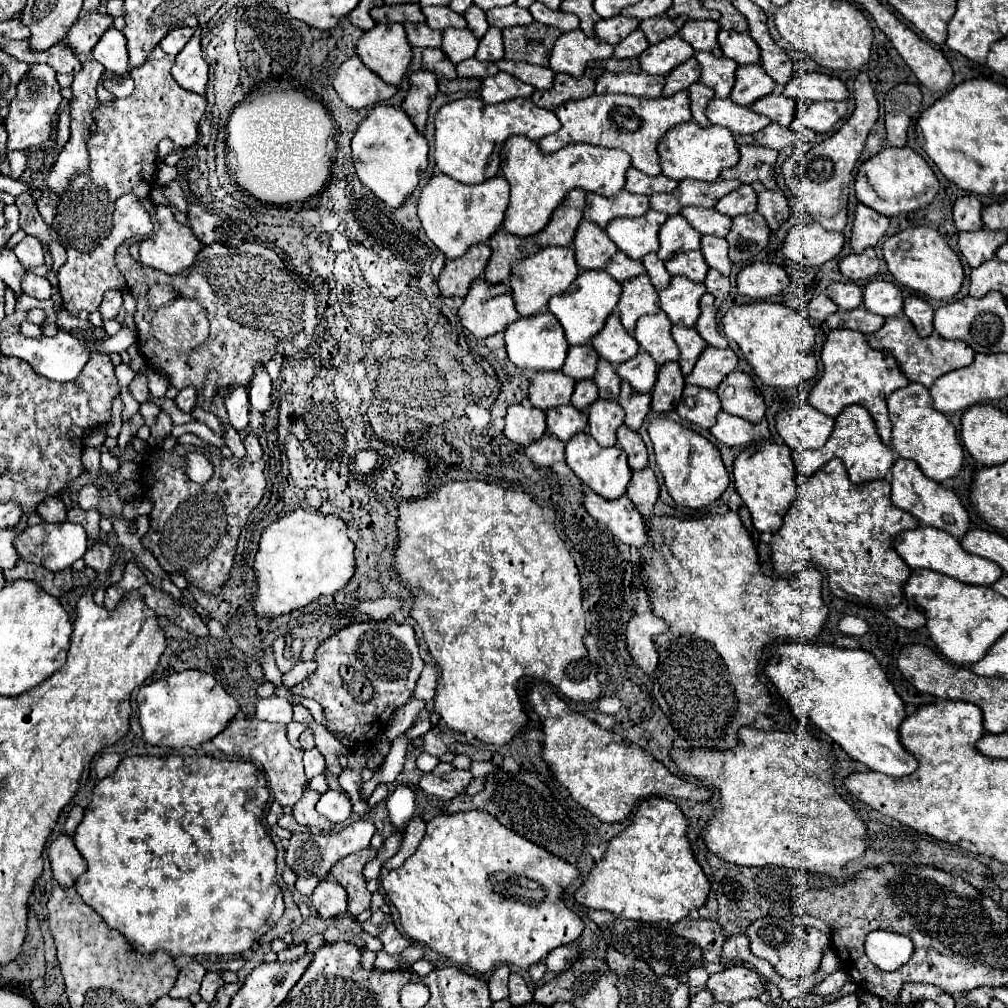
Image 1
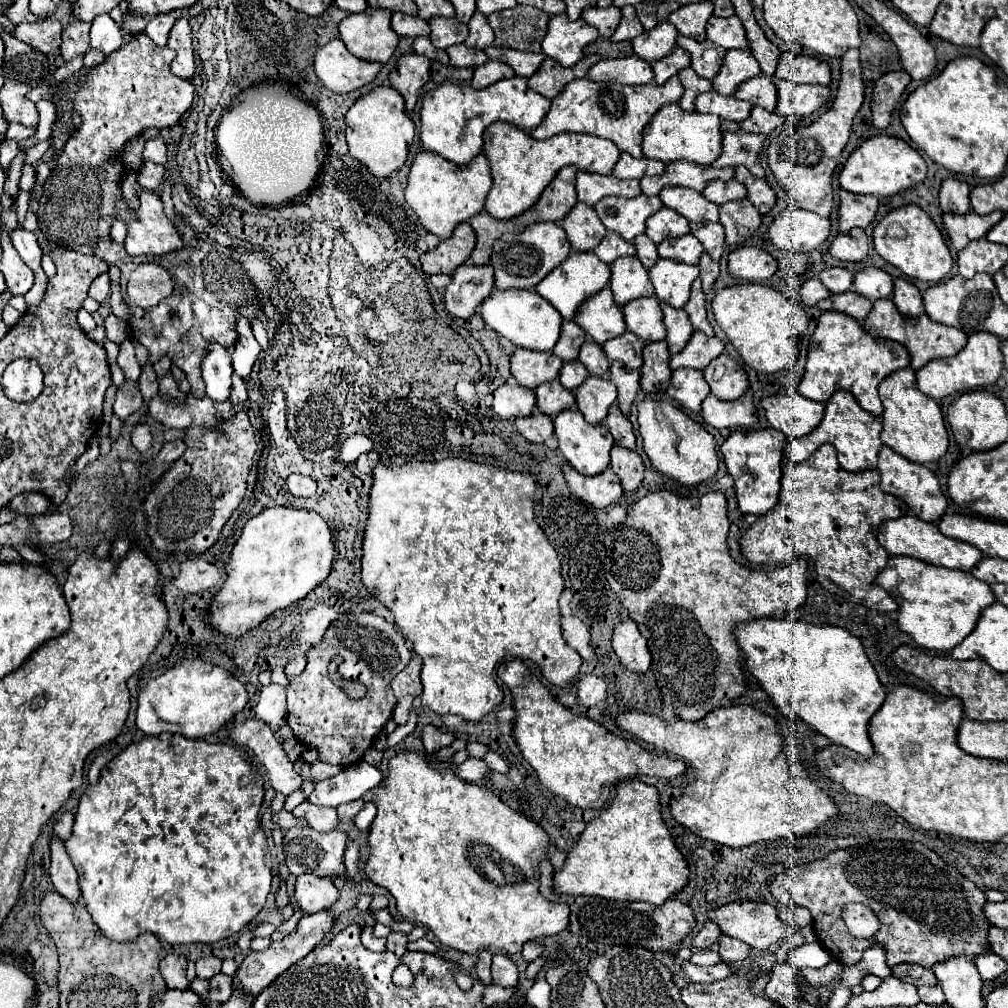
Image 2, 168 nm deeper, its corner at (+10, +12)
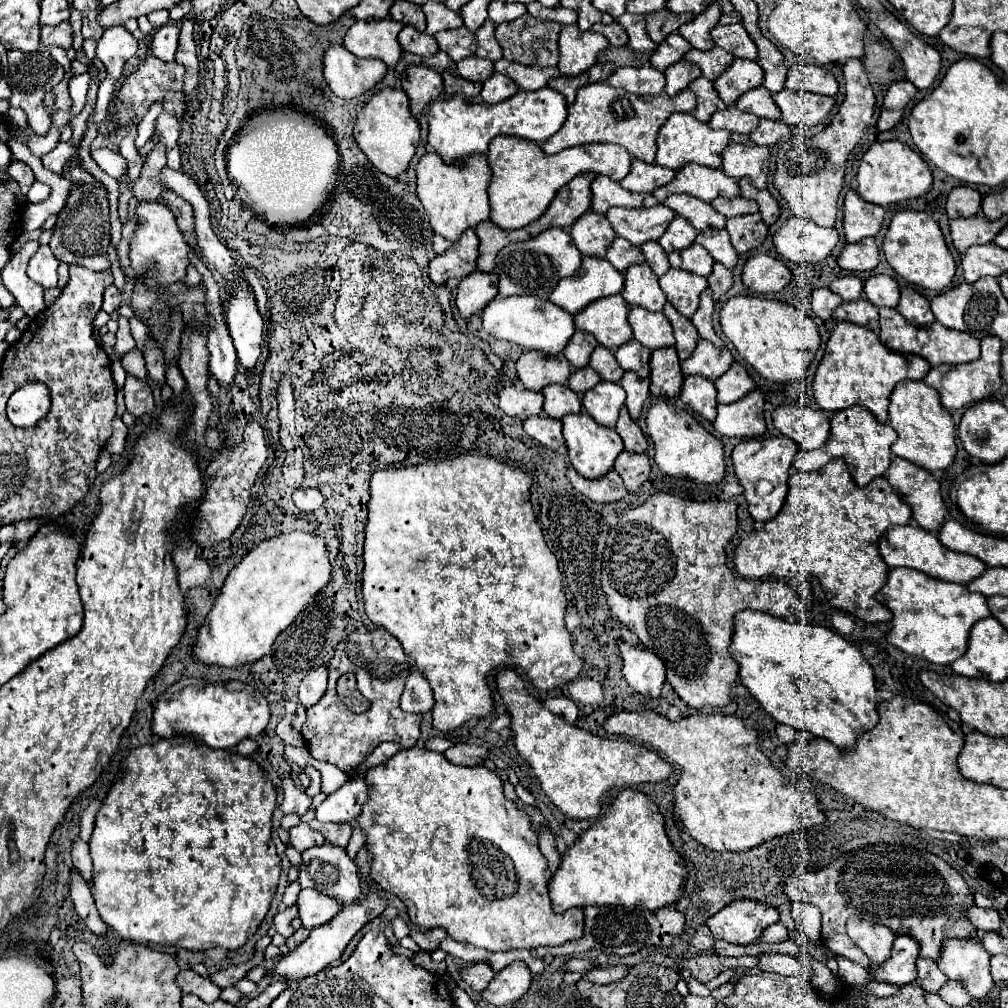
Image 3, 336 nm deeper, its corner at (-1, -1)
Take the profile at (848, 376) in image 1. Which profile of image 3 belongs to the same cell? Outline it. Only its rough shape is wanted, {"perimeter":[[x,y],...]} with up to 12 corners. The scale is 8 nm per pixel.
{"perimeter":[[838,322],[816,368],[826,412],[864,406],[880,424],[902,380],[930,364]]}

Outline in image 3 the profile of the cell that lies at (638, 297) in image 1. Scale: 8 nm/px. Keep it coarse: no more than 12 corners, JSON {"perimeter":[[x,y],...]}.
{"perimeter":[[648,264],[624,272],[624,300],[662,312],[666,296]]}

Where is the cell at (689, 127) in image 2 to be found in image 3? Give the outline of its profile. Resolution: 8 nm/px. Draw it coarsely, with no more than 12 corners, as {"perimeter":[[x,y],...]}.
{"perimeter":[[672,114],[658,132],[656,164],[722,168],[730,142],[692,114]]}

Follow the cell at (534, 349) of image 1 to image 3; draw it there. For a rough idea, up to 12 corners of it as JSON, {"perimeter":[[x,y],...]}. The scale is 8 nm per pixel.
{"perimeter":[[496,296],[482,326],[548,356],[576,332],[566,310],[538,296]]}

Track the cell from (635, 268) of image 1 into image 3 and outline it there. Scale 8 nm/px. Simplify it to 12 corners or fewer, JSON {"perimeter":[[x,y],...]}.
{"perimeter":[[616,238],[608,248],[608,260],[618,272],[642,264],[642,250]]}

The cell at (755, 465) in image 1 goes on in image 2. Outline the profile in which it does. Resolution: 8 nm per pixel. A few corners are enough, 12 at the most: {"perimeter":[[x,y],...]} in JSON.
{"perimeter":[[733,431],[721,445],[739,509],[763,515],[781,489],[787,437]]}

